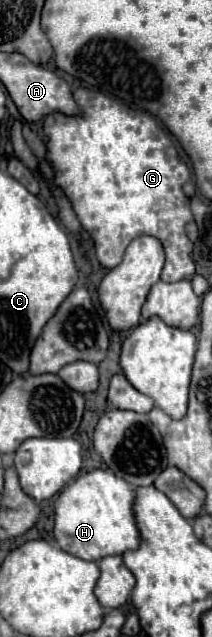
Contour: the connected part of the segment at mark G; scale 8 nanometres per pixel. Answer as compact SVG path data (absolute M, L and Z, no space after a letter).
M78 88L74 92L74 98L82 108L80 116L64 116L60 112L46 116L44 134L48 142L44 158L54 170L54 184L66 194L82 228L94 240L96 258L100 266L116 268L122 262L126 246L136 236L154 236L160 240L166 254L162 280L178 282L184 278L186 280L192 278L194 276L194 262L190 258L192 242L186 236L186 224L192 220L192 212L190 202L182 192L182 186L190 180L192 174L188 166L178 158L174 144L150 114L131 110L107 94Z

